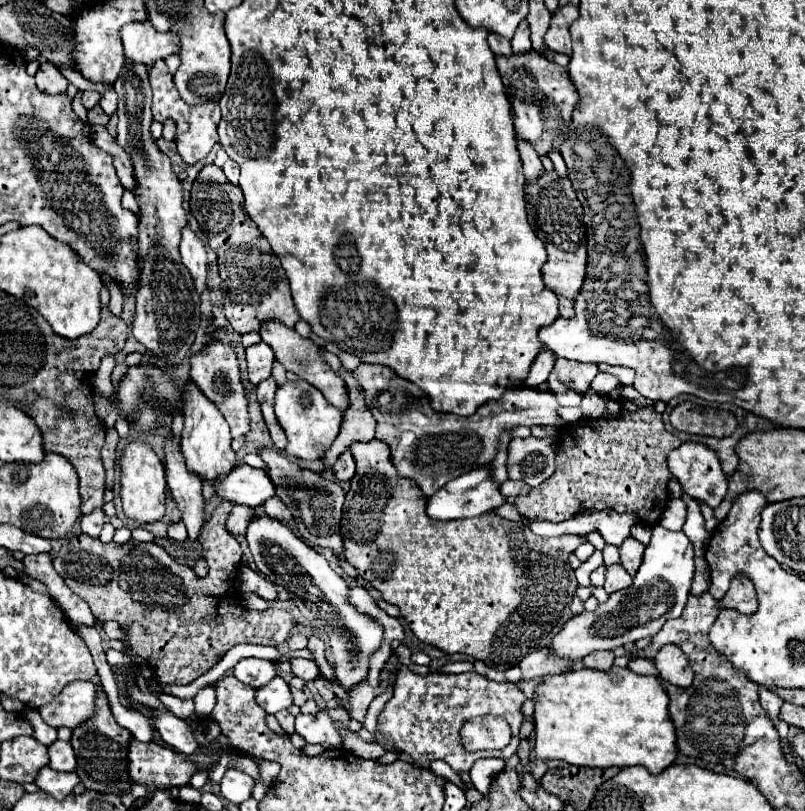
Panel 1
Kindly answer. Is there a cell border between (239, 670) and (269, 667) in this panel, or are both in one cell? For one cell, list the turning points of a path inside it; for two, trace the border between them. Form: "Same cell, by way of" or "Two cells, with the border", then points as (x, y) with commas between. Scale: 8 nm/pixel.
Same cell, by way of (244, 665)

